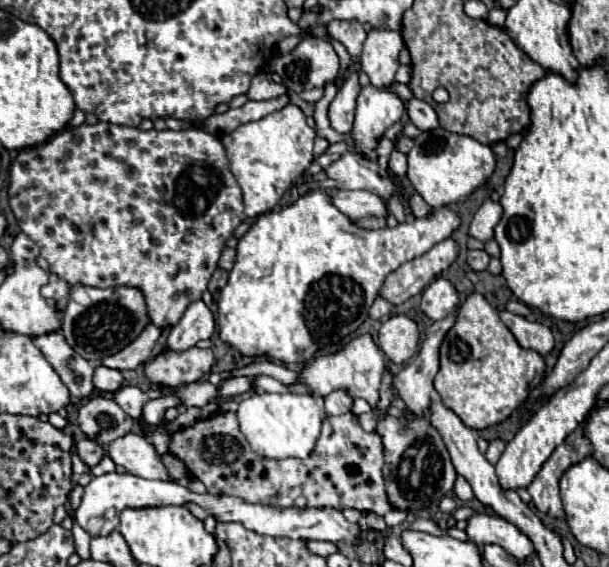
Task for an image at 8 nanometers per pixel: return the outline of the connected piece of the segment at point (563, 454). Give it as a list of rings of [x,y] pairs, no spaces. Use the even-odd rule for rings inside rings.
[[[583,424],[565,438],[561,446],[549,456],[545,466],[539,470],[537,478],[527,486],[527,492],[533,498],[533,504],[539,512],[549,514],[553,518],[565,518],[561,498],[559,498],[559,480],[561,476],[577,462],[591,456],[593,448],[589,440],[583,436]]]

